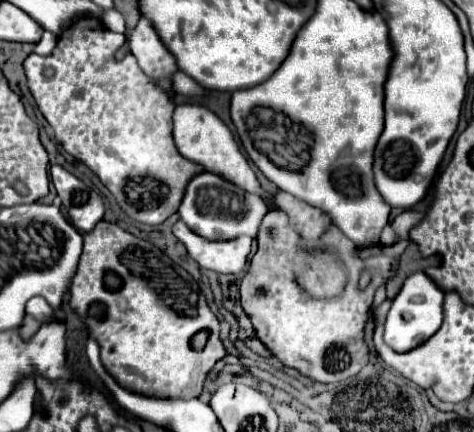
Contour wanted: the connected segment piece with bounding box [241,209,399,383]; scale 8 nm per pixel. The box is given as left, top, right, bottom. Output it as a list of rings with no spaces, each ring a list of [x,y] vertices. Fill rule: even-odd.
[[[273,209],[263,217],[257,233],[259,249],[241,283],[241,305],[265,347],[297,347],[297,371],[301,375],[319,383],[339,383],[357,375],[369,361],[369,347],[363,339],[363,329],[369,319],[367,313],[377,287],[395,275],[399,259],[391,255],[373,255],[363,261],[355,255],[357,245],[331,225],[321,235],[321,241],[343,261],[349,279],[343,295],[335,299],[313,299],[311,295],[305,295],[295,281],[295,257],[301,253],[299,241],[297,231],[289,225],[287,215],[281,209]],[[363,269],[373,273],[373,279],[365,289],[359,287],[359,273]]]

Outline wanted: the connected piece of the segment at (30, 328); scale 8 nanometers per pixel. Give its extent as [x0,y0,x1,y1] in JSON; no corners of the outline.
[19,315,41,339]

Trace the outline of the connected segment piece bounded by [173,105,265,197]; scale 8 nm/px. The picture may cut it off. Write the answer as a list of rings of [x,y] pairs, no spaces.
[[[191,105],[191,107],[177,107],[173,115],[173,137],[175,145],[181,155],[185,155],[189,161],[195,161],[203,165],[209,173],[221,175],[223,179],[229,179],[231,183],[245,187],[245,191],[253,191],[255,195],[259,193],[261,197],[265,191],[261,189],[253,169],[249,167],[247,159],[241,155],[239,145],[235,143],[229,127],[207,107],[203,105]]]

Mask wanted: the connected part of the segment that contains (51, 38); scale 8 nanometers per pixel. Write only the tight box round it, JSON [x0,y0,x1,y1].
[35,31,57,55]

